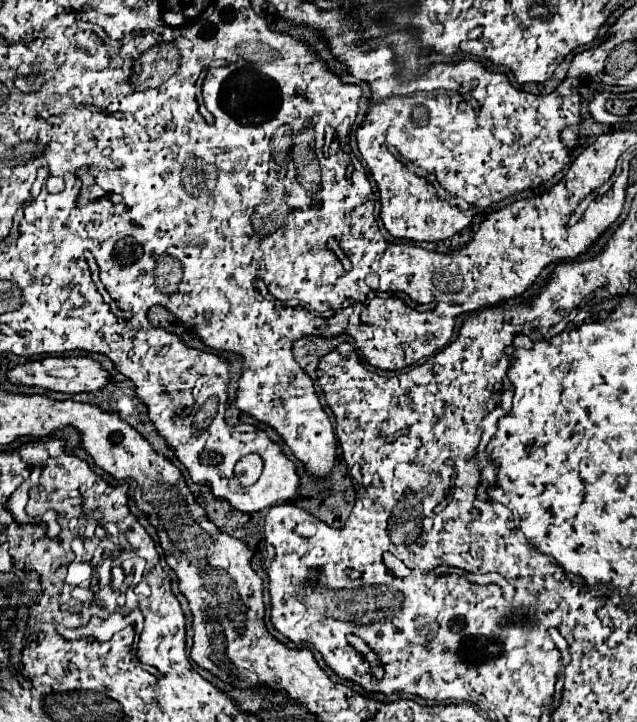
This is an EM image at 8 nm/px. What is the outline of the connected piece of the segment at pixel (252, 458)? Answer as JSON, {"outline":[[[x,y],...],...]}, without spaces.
{"outline":[[[248,453],[248,455],[244,455],[244,457],[236,463],[234,473],[236,473],[236,477],[238,477],[238,481],[240,481],[242,487],[250,487],[252,483],[258,481],[258,477],[260,477],[260,473],[262,473],[262,467],[264,467],[262,457],[258,457],[258,453],[254,453],[254,455]]]}

